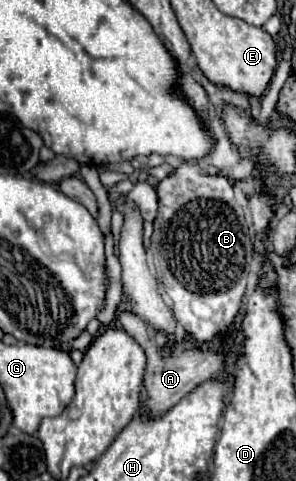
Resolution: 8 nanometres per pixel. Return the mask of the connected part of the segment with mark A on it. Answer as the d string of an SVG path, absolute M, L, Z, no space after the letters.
M119 311L119 323L123 325L123 329L133 335L137 339L137 343L143 347L145 355L147 355L147 369L145 369L145 399L143 399L143 411L141 413L149 413L153 417L159 417L163 413L167 413L173 405L177 405L187 393L191 393L197 385L201 385L203 381L211 379L213 375L223 371L223 357L213 351L213 349L185 349L179 351L179 357L175 355L161 355L159 347L155 345L155 341L151 339L147 325L131 311Z

